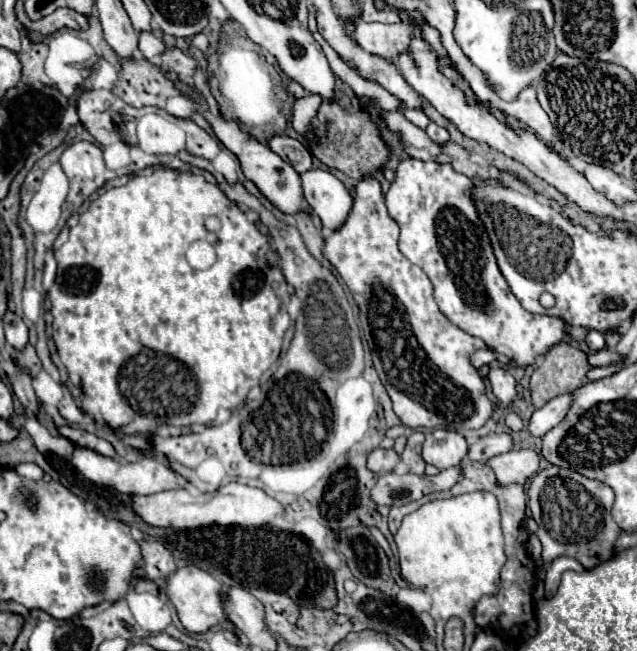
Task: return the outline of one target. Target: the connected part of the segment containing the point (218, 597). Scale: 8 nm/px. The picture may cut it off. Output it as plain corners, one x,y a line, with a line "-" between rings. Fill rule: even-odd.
196,566
180,568
172,576
168,576
166,594
168,594
170,602
176,606
178,618
190,634
202,634
226,620
226,612
224,612
226,588
214,576
210,576
208,572
204,572

